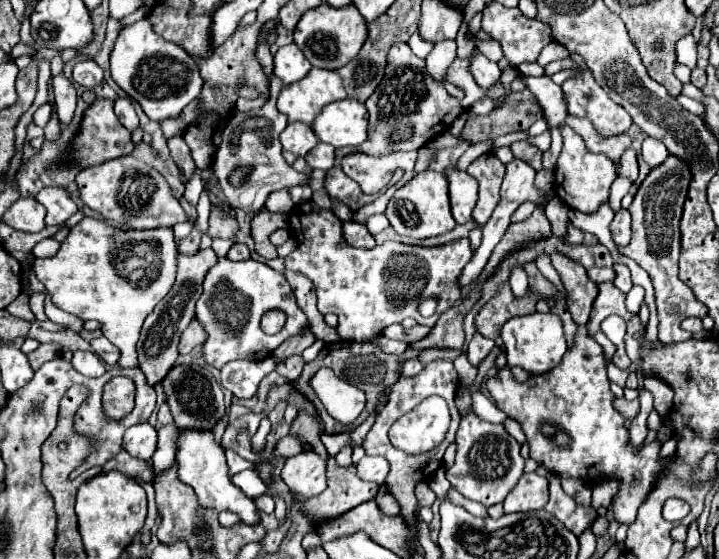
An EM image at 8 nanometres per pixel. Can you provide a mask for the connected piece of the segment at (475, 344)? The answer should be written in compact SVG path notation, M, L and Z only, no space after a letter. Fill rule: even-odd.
M475 334L469 342L469 362L479 368L479 364L489 356L489 352L495 348L495 340L487 340L481 334Z

